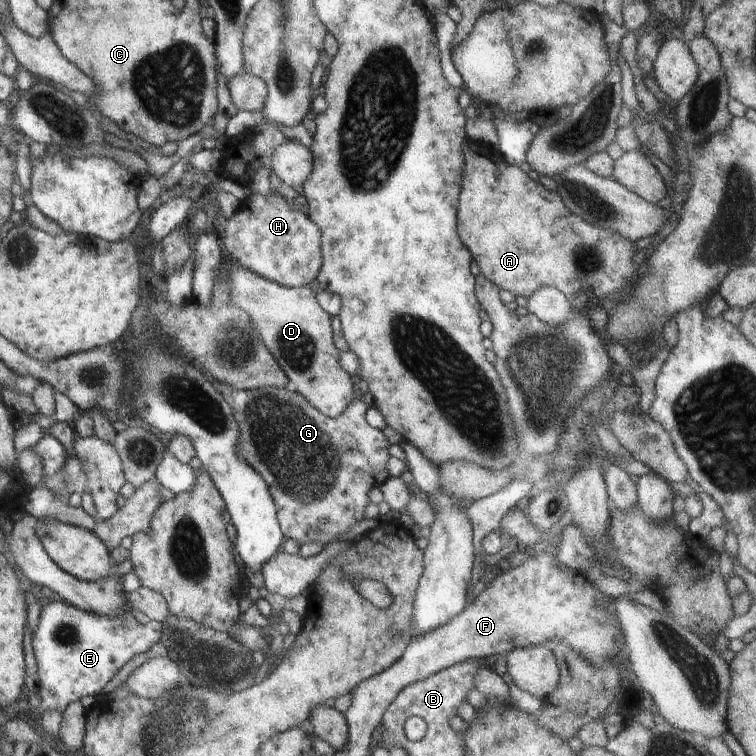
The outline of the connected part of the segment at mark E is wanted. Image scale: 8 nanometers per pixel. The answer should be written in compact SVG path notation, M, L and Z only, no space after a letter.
M57 597L50 603L45 602L34 632L33 649L39 674L38 710L42 713L50 708L63 711L68 703L80 701L84 696L97 698L128 660L140 652L148 652L160 642L160 636L161 622L140 624L131 612L110 618L80 610Z

